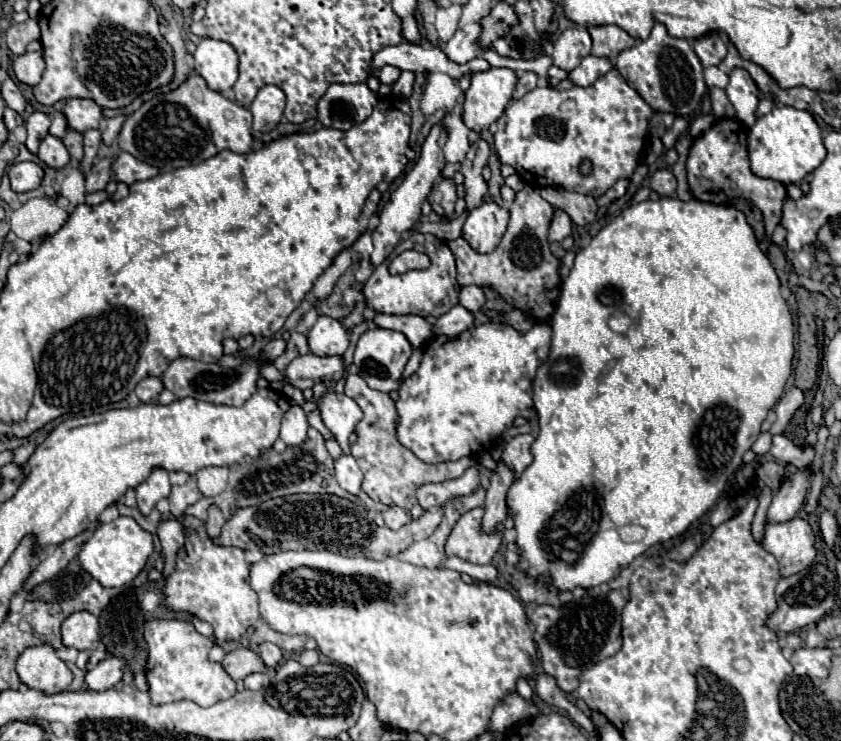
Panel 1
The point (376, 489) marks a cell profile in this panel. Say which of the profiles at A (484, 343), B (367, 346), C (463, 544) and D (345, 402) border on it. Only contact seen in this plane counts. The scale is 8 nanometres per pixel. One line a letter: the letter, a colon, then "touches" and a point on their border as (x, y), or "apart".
A: touches (414, 453)
B: touches (368, 384)
C: apart
D: touches (356, 403)

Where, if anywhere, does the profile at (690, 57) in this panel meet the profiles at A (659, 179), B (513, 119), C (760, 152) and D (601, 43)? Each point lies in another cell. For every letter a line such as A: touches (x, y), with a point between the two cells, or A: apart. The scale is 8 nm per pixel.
A: apart
B: touches (633, 88)
C: apart
D: touches (624, 49)

